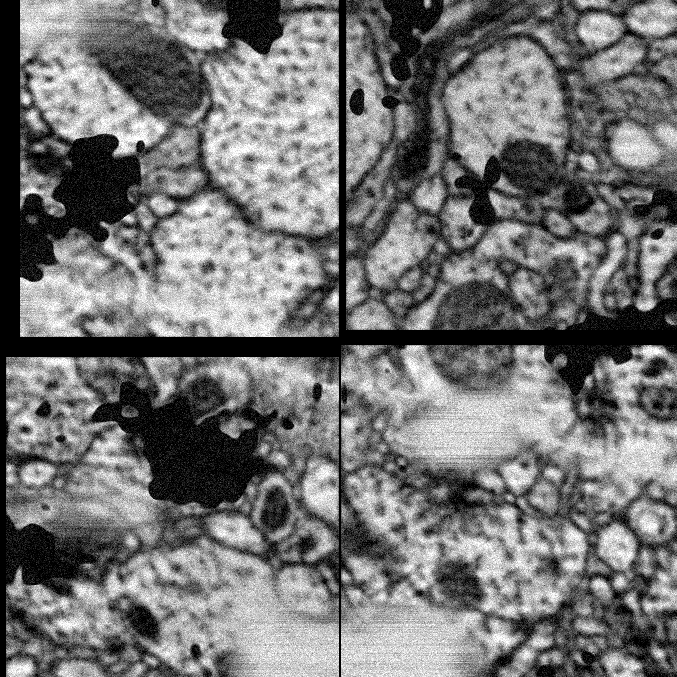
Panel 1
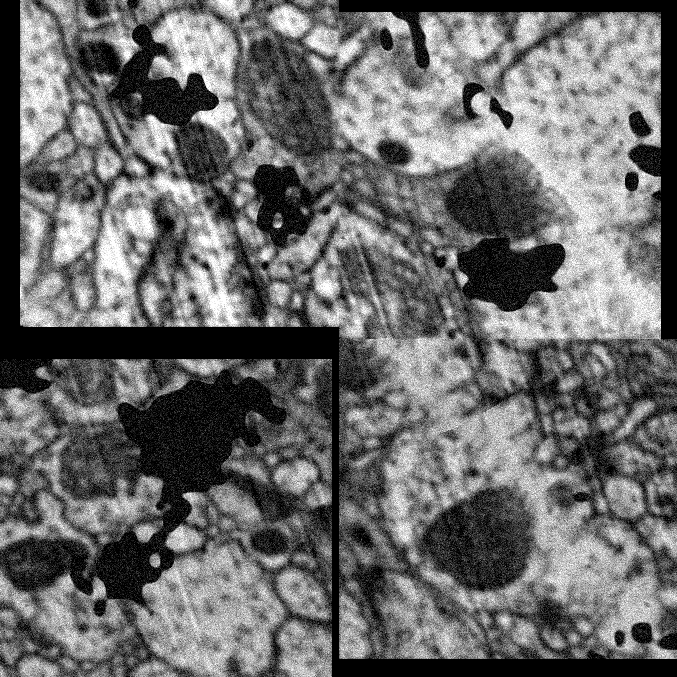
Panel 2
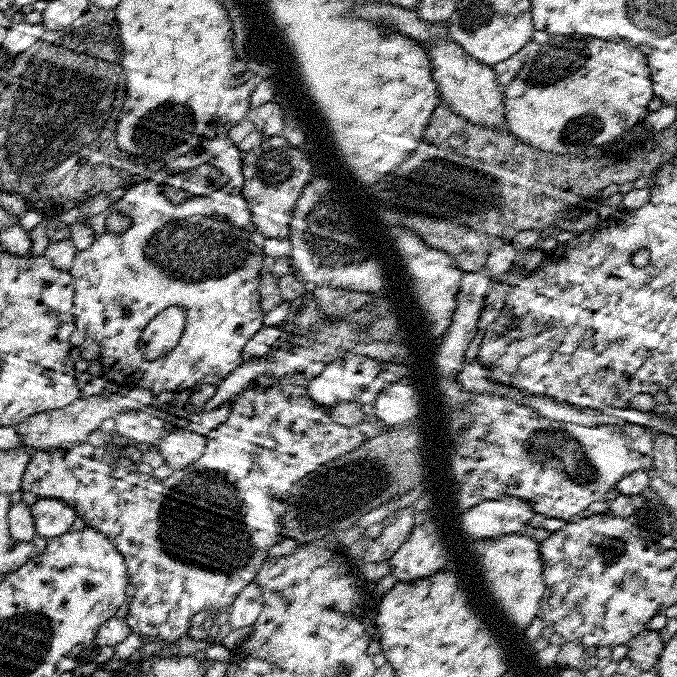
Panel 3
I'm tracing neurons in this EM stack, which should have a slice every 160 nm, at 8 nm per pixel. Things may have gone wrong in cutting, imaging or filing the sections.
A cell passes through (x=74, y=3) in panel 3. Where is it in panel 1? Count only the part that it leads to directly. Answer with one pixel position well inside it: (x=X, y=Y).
(x=595, y=31)

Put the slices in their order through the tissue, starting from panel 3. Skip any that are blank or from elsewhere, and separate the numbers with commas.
3, 2, 1

